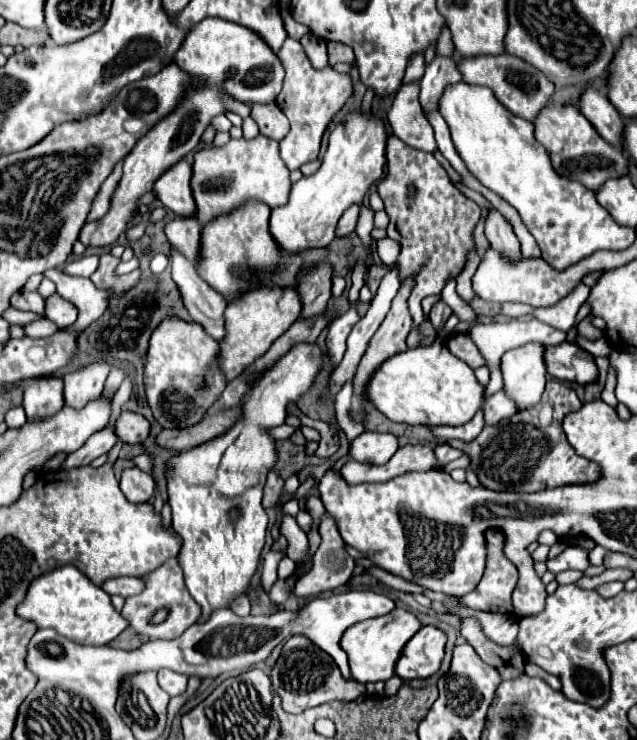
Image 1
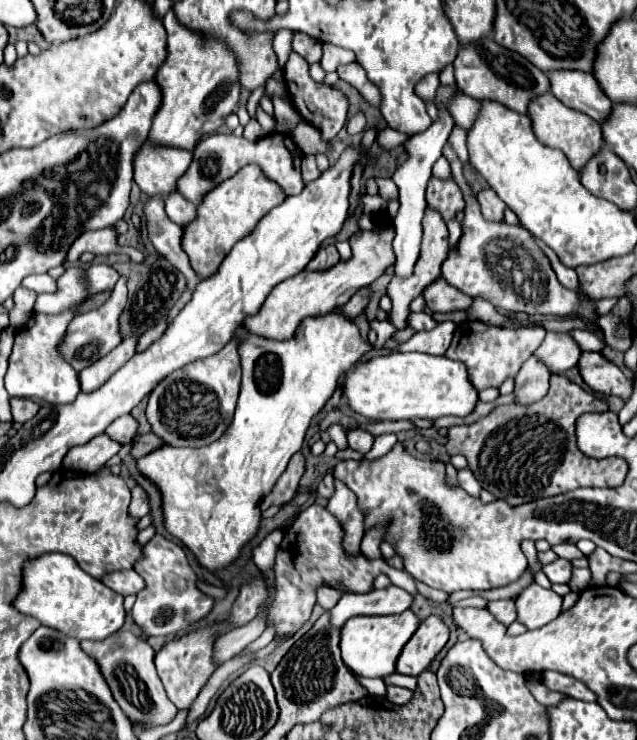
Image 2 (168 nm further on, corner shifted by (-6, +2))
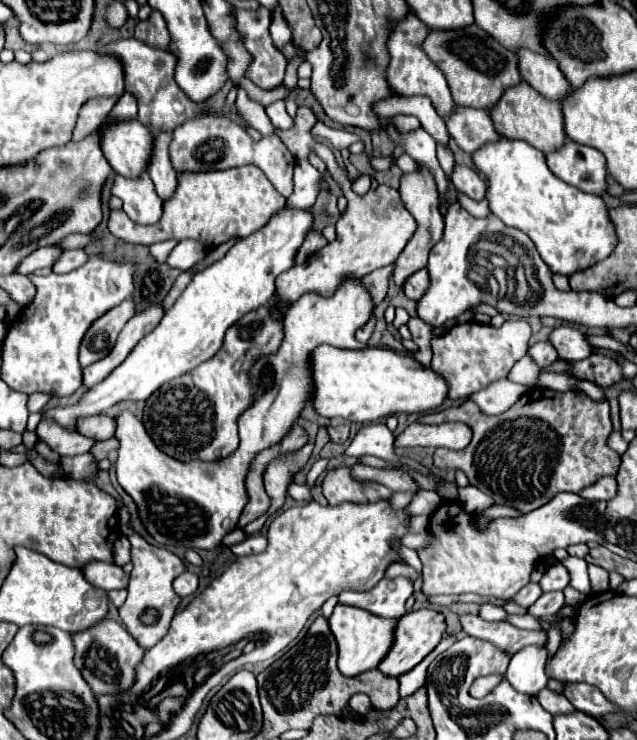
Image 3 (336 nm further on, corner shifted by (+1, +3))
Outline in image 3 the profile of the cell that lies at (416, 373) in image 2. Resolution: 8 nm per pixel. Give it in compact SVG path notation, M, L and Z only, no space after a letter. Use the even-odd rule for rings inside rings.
M320 345L312 351L312 393L310 403L318 415L370 423L396 413L436 409L448 397L448 385L432 369L424 369L416 359L388 349L338 349Z

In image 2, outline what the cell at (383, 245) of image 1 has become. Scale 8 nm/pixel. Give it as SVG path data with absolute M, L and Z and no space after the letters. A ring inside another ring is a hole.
M383 230L383 232L363 232L351 236L349 244L353 250L351 260L339 262L331 270L325 272L299 272L293 278L287 278L279 282L267 300L263 302L263 308L255 316L249 316L245 320L245 328L257 336L269 338L269 340L289 340L295 334L295 328L301 324L301 320L311 316L323 316L331 312L333 308L345 304L359 288L371 284L375 278L383 274L383 270L395 262L395 254L391 248L391 240L395 236L395 230Z

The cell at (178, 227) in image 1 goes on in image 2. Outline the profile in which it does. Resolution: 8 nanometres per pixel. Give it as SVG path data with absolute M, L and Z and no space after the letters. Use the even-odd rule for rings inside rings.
M173 192L173 194L169 194L165 198L165 212L181 228L185 228L187 224L191 224L195 220L195 216L197 216L195 204L191 204L189 200L185 200L179 192Z

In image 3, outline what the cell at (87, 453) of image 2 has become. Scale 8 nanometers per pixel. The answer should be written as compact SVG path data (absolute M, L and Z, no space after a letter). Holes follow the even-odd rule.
M42 419L36 427L36 435L40 441L44 441L52 451L58 455L80 455L88 453L92 447L92 439L74 433L74 431L64 431L58 423L52 423L52 419Z

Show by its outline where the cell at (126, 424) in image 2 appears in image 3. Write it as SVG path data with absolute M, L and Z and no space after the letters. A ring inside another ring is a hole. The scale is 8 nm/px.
M90 415L90 417L80 417L80 423L76 427L78 433L84 437L90 437L94 441L104 441L114 437L116 431L116 421L108 415Z

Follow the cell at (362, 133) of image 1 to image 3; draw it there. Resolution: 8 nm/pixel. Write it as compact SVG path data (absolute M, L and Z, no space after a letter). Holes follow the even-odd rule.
M284 209L256 233L240 239L220 261L202 269L190 285L182 291L176 303L166 311L160 325L150 331L126 357L126 361L116 367L102 383L88 389L82 401L72 407L48 409L44 415L54 417L62 427L76 431L76 419L86 415L104 413L108 407L122 399L146 401L164 383L182 377L196 369L202 361L216 355L222 347L224 333L234 325L244 313L268 303L274 293L274 281L280 273L294 265L294 255L302 245L306 233L312 229L310 211Z

